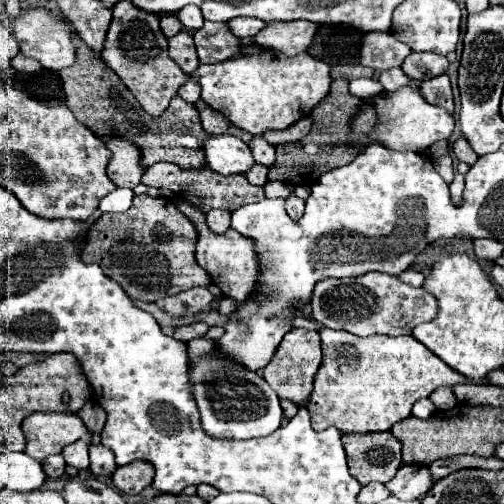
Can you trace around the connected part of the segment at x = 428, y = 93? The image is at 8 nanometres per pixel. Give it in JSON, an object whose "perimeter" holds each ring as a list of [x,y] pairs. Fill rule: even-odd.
{"perimeter":[[[439,75],[439,77],[423,81],[421,95],[425,97],[427,103],[439,105],[447,113],[453,113],[453,93],[451,93],[451,83],[447,75]]]}

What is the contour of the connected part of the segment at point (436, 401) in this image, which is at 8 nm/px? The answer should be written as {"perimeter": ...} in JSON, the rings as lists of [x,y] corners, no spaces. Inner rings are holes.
{"perimeter":[[[439,387],[435,389],[431,395],[429,395],[431,403],[437,407],[437,409],[453,409],[457,405],[457,399],[455,395],[451,393],[451,387]]]}

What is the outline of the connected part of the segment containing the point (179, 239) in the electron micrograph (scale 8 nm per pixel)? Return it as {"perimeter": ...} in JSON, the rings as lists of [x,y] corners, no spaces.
{"perimeter":[[[137,195],[133,197],[133,205],[125,213],[111,213],[101,215],[89,229],[89,235],[85,239],[83,259],[99,263],[101,269],[117,281],[123,291],[137,301],[151,301],[157,303],[165,297],[171,297],[175,293],[187,291],[191,287],[207,287],[211,281],[207,277],[207,271],[199,267],[195,261],[195,245],[197,245],[197,231],[191,221],[179,209],[175,203],[167,197],[149,197],[149,195]]]}

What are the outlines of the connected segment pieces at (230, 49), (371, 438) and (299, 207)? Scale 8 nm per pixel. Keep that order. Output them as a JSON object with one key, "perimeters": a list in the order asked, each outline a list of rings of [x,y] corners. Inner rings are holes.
{"perimeters":[[[[205,21],[203,27],[193,33],[193,39],[201,63],[219,63],[239,53],[239,39],[225,23]]],[[[381,431],[381,433],[347,433],[341,439],[343,439],[347,459],[349,459],[349,473],[361,485],[367,485],[371,481],[387,483],[395,477],[397,469],[401,467],[401,443],[389,431]]],[[[287,197],[285,209],[287,209],[287,213],[293,221],[299,221],[303,217],[303,201],[297,199],[297,197]]]]}

